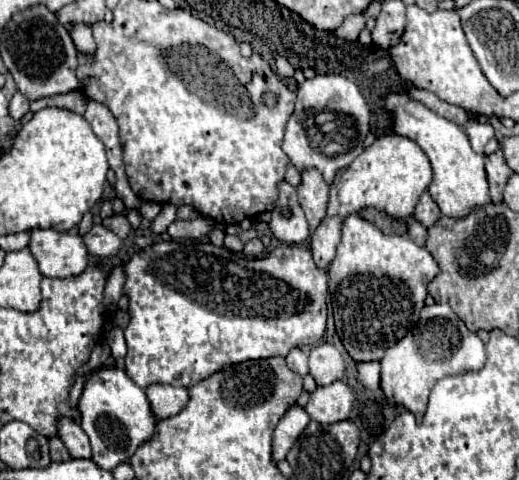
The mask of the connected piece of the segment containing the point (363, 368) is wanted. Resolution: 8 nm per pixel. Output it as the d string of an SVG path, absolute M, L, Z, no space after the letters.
M379 361L357 363L357 375L363 387L377 389L379 387Z

